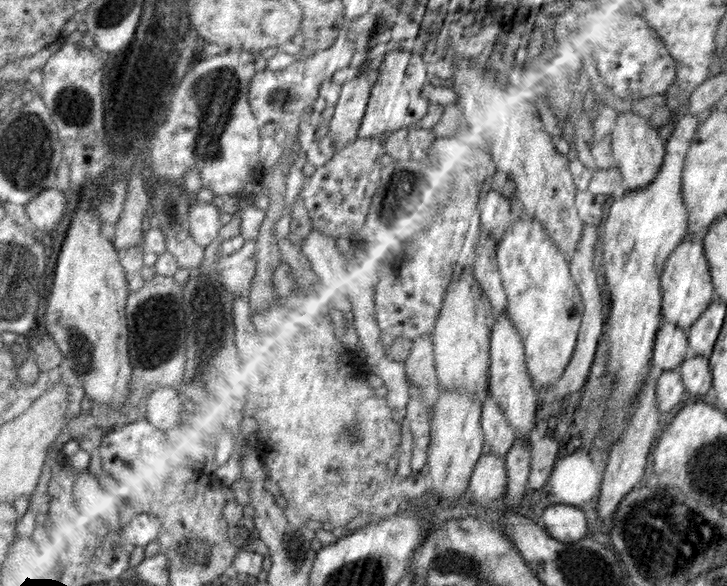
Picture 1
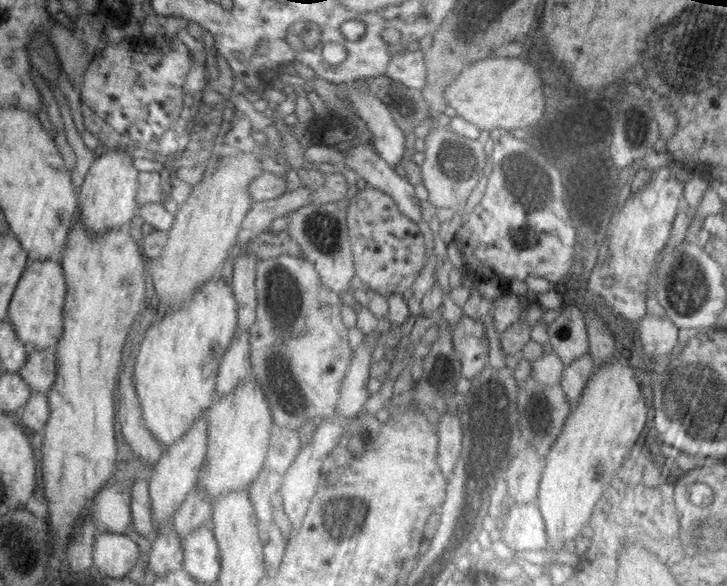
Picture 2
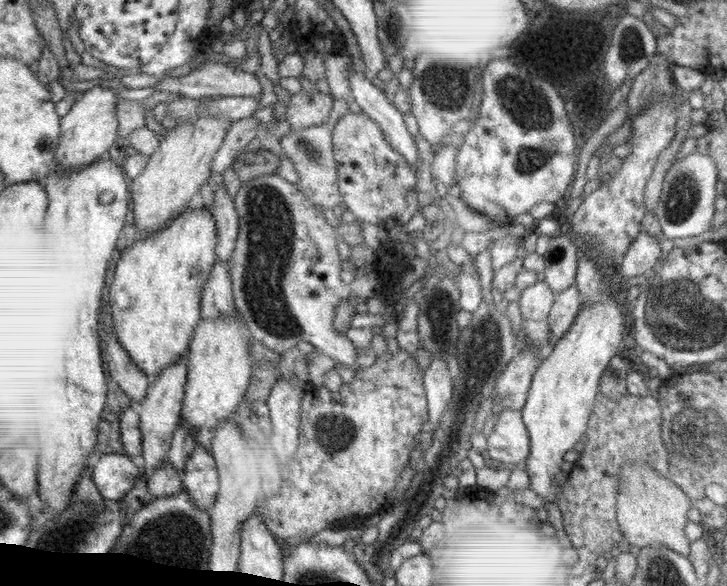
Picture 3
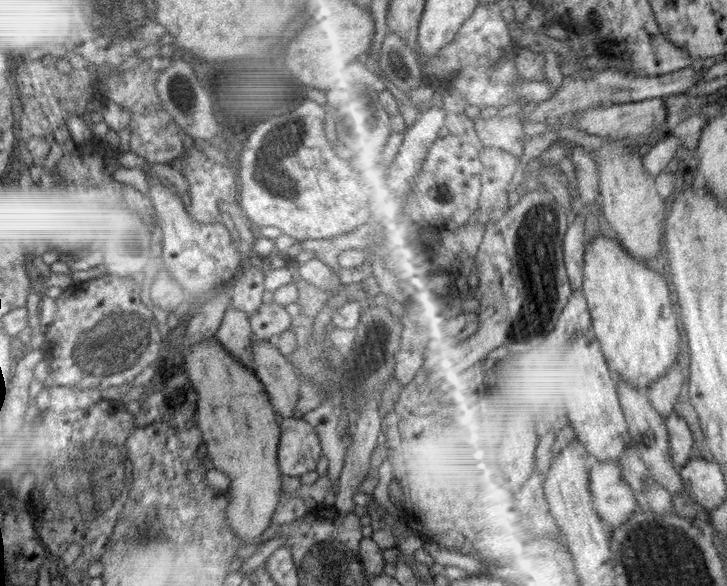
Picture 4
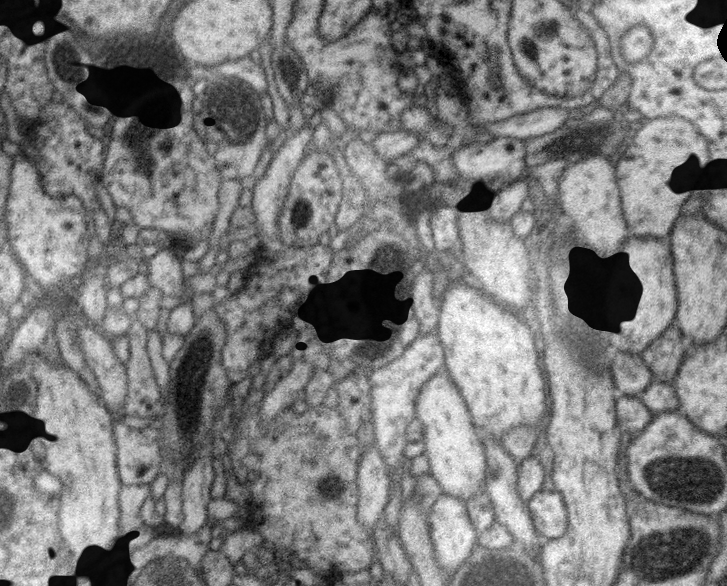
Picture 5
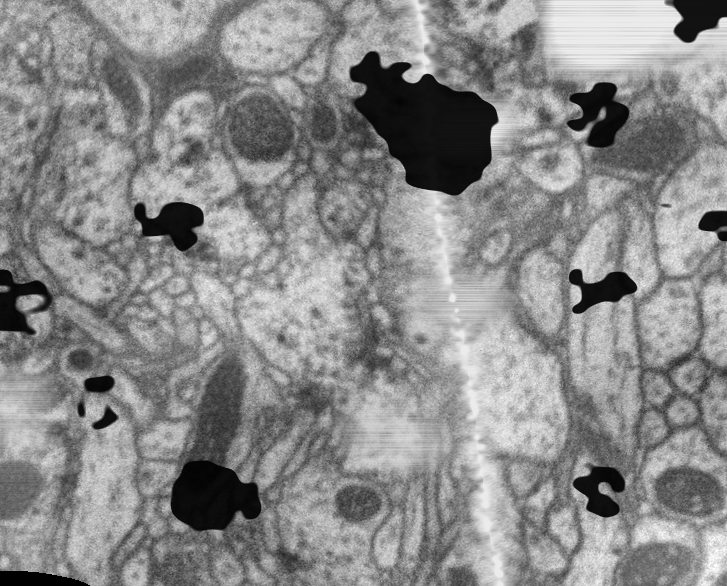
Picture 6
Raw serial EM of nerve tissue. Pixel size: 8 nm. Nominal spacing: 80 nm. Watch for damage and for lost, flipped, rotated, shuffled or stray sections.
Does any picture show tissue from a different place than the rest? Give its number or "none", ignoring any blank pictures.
none

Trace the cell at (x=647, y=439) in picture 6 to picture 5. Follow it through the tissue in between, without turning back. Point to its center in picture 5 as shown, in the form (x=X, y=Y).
(x=632, y=414)

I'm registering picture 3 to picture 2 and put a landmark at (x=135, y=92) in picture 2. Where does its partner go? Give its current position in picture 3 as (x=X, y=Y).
(x=126, y=19)

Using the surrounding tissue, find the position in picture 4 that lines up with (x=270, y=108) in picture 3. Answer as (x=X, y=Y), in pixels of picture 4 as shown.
(x=539, y=125)

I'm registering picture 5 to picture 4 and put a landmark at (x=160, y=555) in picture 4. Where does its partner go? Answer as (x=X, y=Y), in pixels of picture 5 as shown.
(x=0, y=543)

